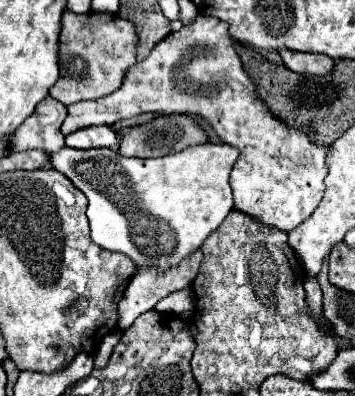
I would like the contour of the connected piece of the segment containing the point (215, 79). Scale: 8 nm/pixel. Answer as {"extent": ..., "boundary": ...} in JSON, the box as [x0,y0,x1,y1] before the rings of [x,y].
{"extent":[61,16,331,232],"boundary":[[[197,16],[195,22],[171,32],[145,60],[129,68],[117,92],[99,100],[71,104],[61,134],[67,136],[87,126],[113,126],[119,120],[145,112],[201,116],[221,142],[241,152],[231,170],[233,208],[265,226],[291,232],[311,216],[325,194],[323,178],[327,174],[327,154],[331,146],[317,144],[311,138],[311,128],[297,130],[267,110],[253,80],[243,70],[227,26],[229,24],[217,18]]]}

